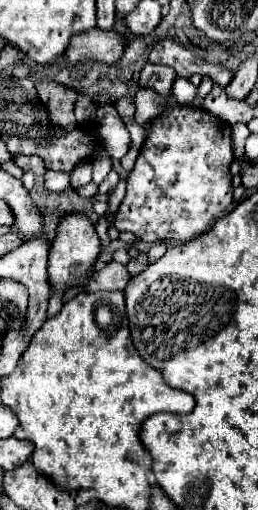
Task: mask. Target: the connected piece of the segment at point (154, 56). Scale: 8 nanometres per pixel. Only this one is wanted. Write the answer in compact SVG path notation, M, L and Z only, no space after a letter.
M162 38L158 40L148 56L148 62L152 64L164 64L176 70L176 76L190 78L192 74L202 74L210 78L218 78L220 86L228 86L232 80L232 72L228 72L224 66L212 66L208 62L202 62L202 58L188 52L184 46L176 44L174 40Z

